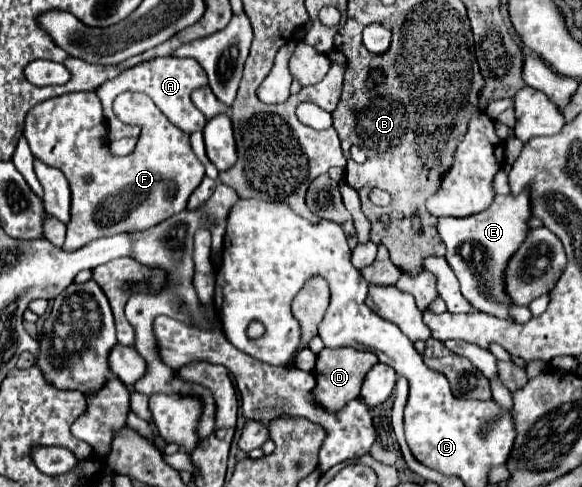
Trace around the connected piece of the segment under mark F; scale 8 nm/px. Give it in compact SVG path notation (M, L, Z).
M71 92L69 96L63 94L37 104L35 108L29 110L25 118L23 136L27 138L35 158L45 162L47 166L59 168L69 180L73 200L71 200L71 220L67 224L67 240L63 244L63 250L79 250L95 238L103 238L119 232L147 230L163 222L165 218L183 212L189 196L205 176L203 164L197 160L197 156L191 150L189 134L183 134L183 130L179 130L163 114L159 114L157 106L153 106L153 136L149 134L141 136L133 152L115 158L109 151L107 122L95 92Z

